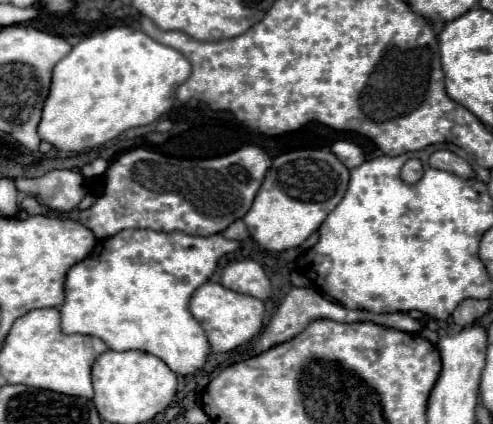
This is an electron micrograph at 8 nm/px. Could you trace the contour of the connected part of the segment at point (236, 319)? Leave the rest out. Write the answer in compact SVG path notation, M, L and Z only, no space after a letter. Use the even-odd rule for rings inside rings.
M212 281L204 283L192 295L190 311L200 321L204 331L208 333L210 347L216 353L226 353L226 351L232 351L232 349L236 349L236 347L240 347L244 343L250 343L264 329L266 307L264 307L262 299L230 291L230 289L222 287L220 283L212 283Z

